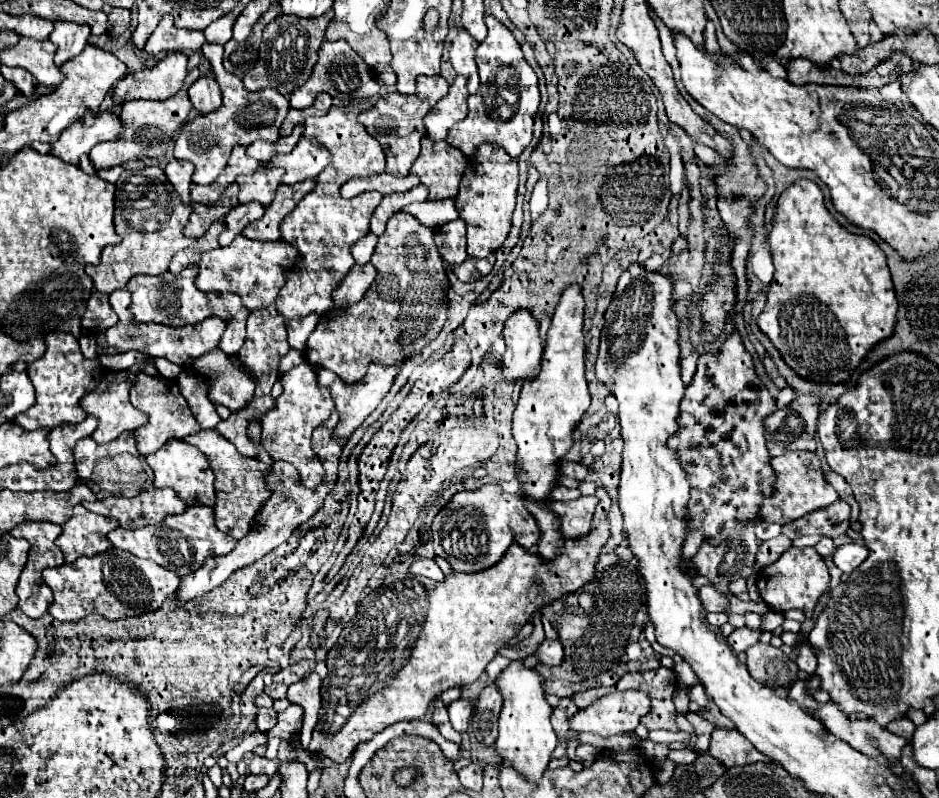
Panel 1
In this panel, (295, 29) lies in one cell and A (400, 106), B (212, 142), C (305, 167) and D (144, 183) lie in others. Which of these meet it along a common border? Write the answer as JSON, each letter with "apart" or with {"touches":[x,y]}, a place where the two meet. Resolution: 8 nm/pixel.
{"A":"apart","B":{"touches":[262,88]},"C":"apart","D":"apart"}

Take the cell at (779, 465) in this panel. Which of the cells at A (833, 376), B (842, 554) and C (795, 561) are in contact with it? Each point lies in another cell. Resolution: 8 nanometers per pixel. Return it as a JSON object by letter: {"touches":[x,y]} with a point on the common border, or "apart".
{"A":"apart","B":"apart","C":"apart"}

